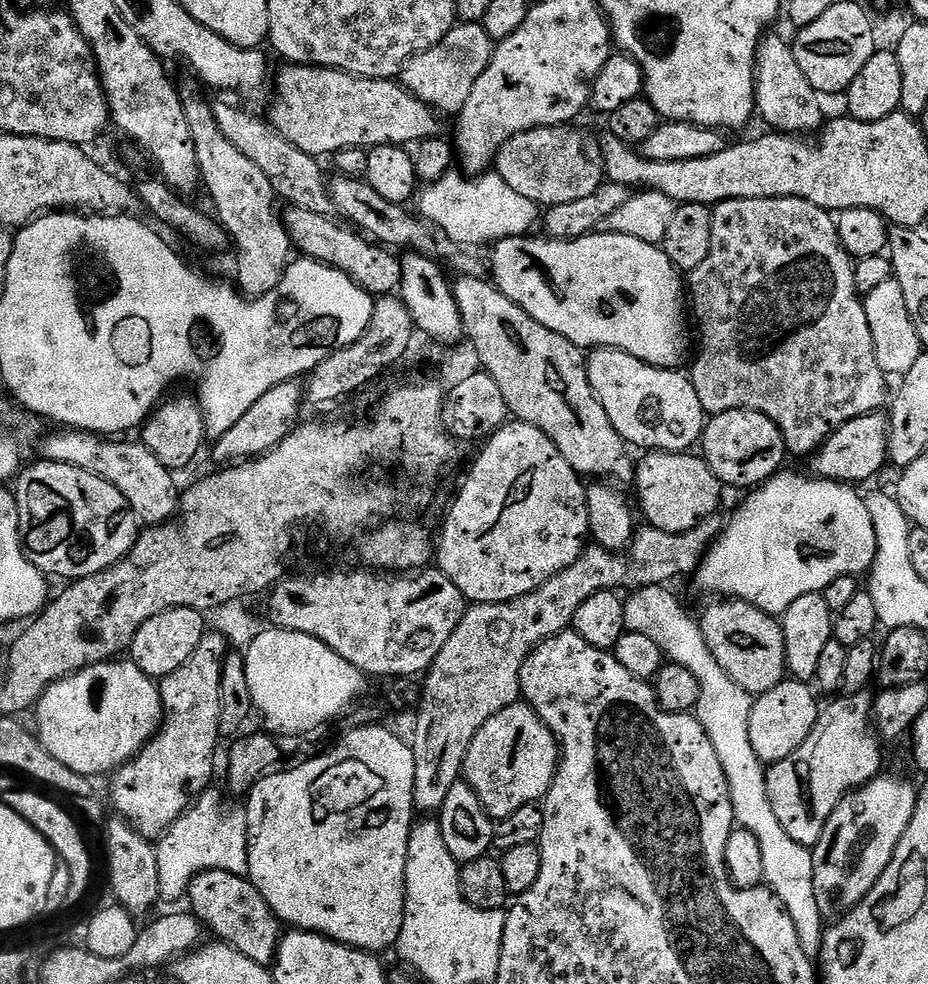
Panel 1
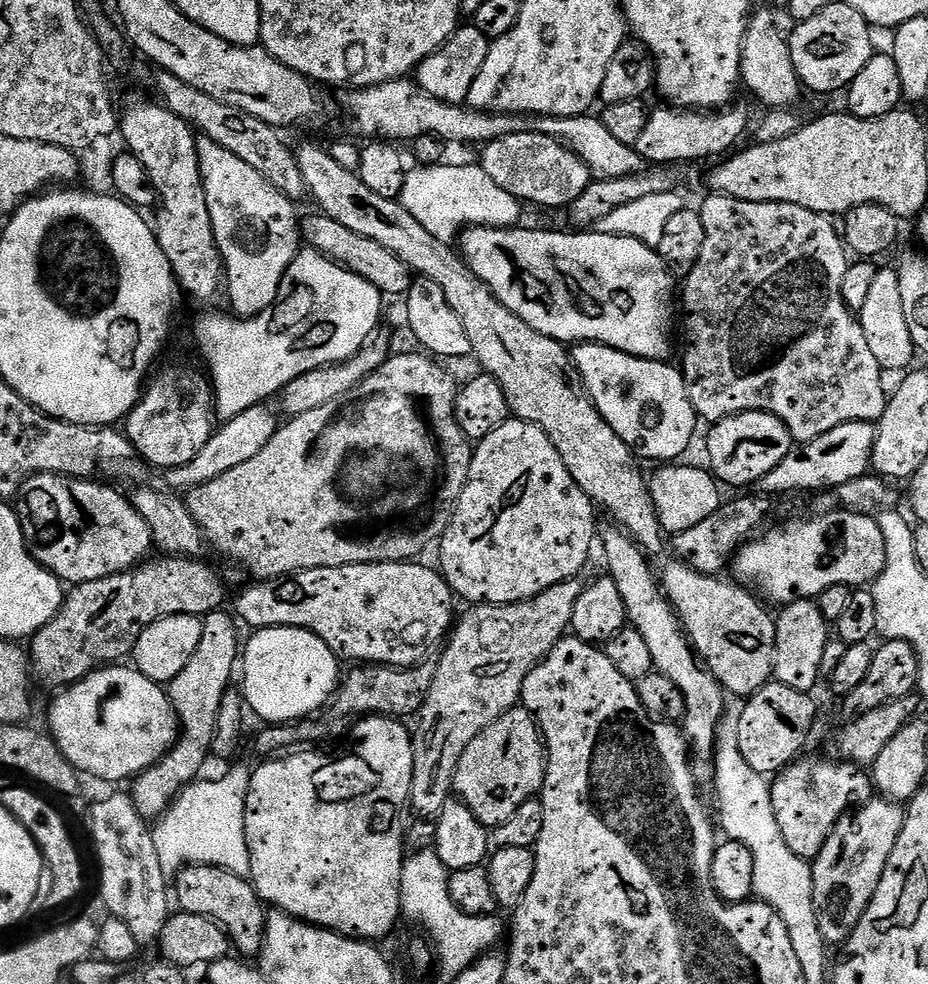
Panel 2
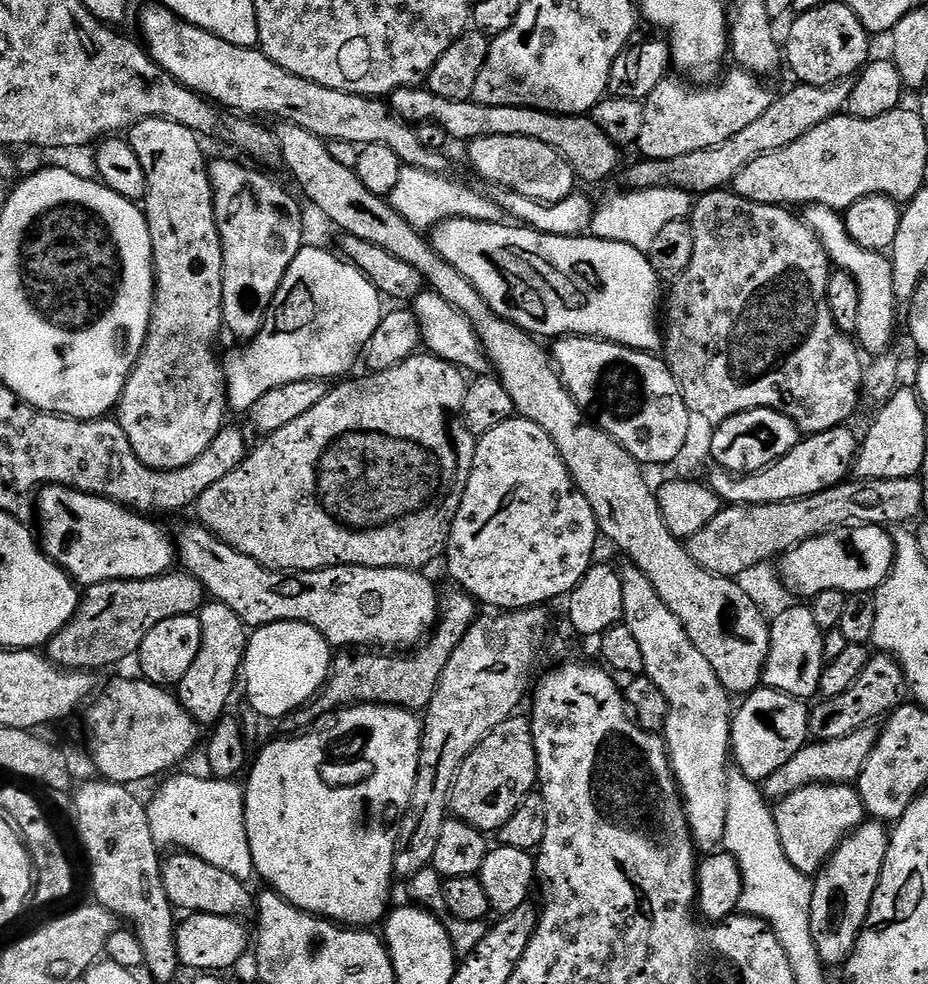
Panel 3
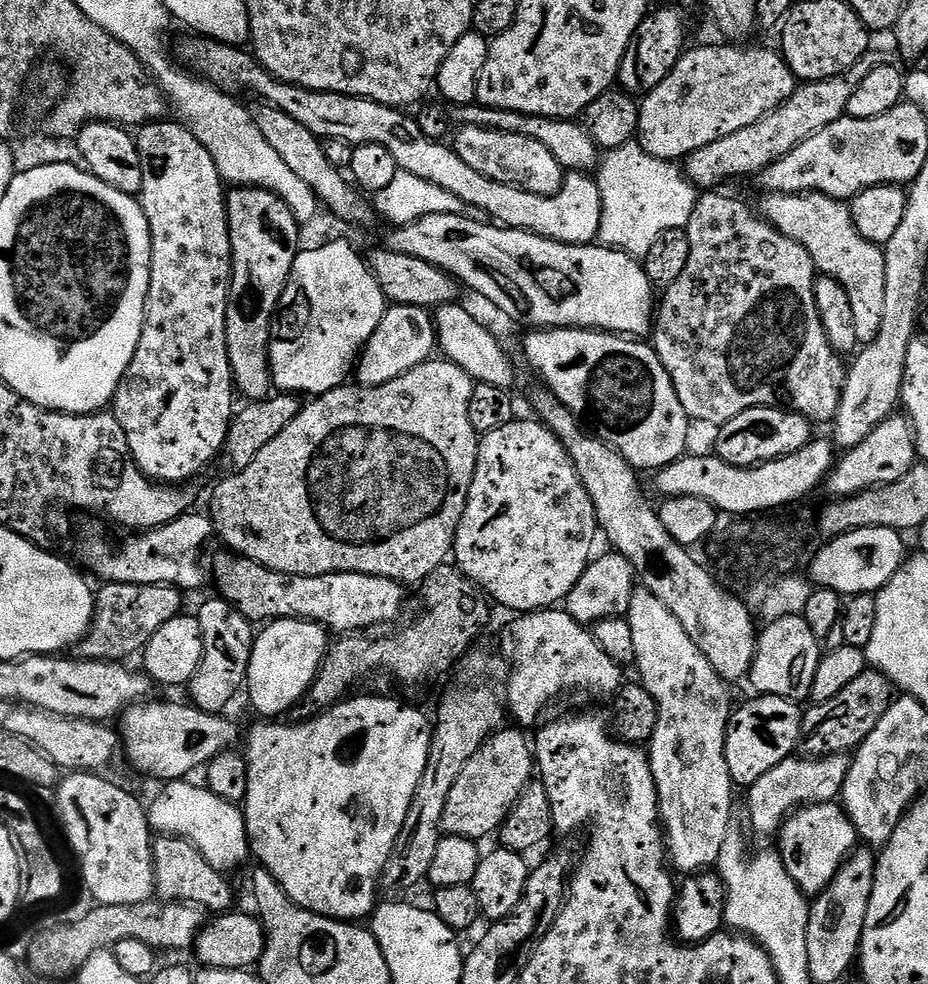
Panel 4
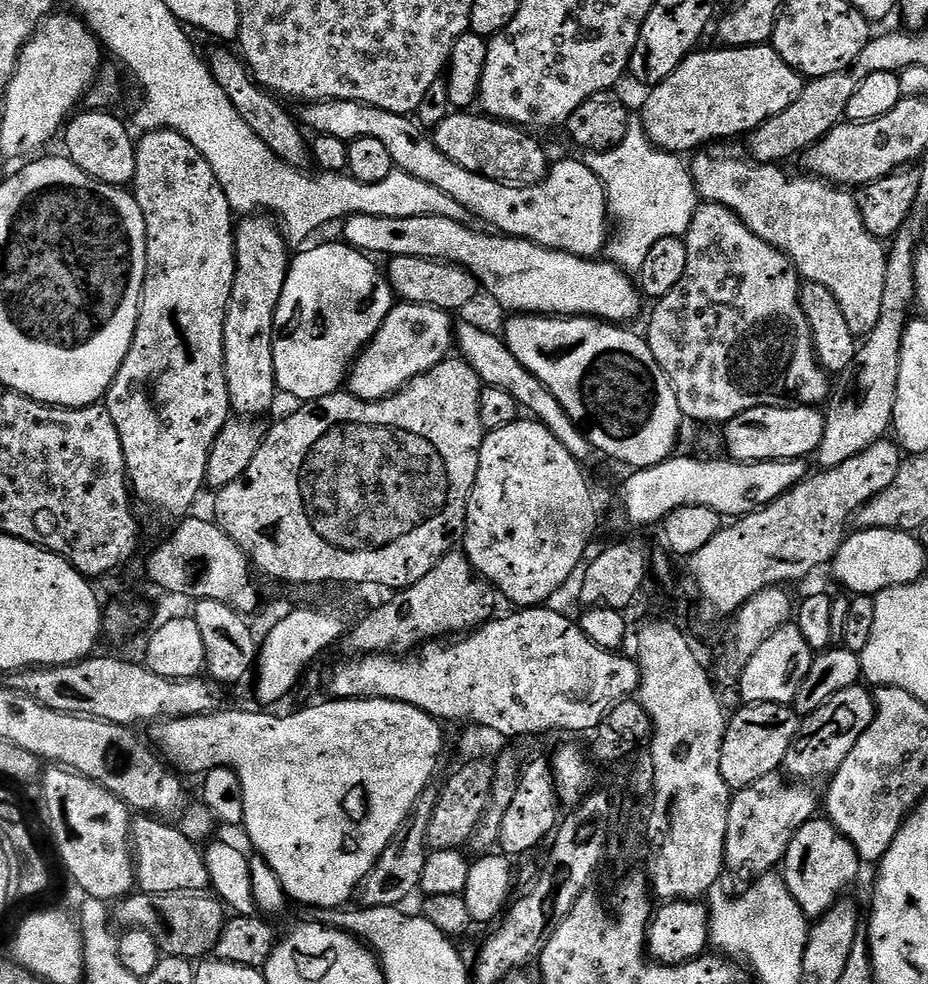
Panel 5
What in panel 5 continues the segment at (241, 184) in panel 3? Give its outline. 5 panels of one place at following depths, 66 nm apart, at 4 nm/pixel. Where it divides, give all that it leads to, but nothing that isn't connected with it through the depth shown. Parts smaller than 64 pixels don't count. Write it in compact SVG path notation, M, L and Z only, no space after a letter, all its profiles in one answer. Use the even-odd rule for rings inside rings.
M256 214L235 225L236 281L224 327L224 369L231 411L240 418L260 418L278 397L274 370L274 314L288 277L289 241L268 214Z

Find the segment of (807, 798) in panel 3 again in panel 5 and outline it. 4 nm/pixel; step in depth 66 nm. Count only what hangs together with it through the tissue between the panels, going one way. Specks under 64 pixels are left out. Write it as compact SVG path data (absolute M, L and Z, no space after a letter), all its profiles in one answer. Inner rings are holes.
M826 818L807 820L796 831L782 861L782 875L794 902L809 918L825 916L860 876L862 861L854 846Z

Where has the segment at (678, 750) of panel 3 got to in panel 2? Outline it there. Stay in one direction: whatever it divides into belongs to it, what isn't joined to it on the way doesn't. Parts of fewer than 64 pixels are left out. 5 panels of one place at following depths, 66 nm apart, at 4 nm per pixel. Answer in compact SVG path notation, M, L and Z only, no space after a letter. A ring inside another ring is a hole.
M607 527L599 529L598 540L601 545L604 543L604 560L608 563L607 575L611 576L618 586L622 602L626 602L628 624L636 628L638 634L642 634L642 638L646 638L650 646L653 669L670 678L670 682L674 682L674 686L682 694L682 731L690 745L691 755L697 761L711 761L716 750L716 731L720 728L720 718L726 707L726 694L690 645L679 616L664 594L657 573L652 573L652 568L648 565L649 557L644 549L623 528Z

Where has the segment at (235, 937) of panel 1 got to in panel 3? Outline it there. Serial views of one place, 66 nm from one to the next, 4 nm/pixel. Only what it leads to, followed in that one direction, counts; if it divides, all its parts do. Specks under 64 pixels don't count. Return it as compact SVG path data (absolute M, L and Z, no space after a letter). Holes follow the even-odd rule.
M177 851L174 856L168 860L165 859L162 864L164 873L164 885L168 901L172 903L173 909L180 910L185 908L185 913L201 912L202 914L218 914L219 916L234 916L237 918L251 917L254 912L254 892L251 892L249 885L243 880L239 880L232 874L212 866L210 862L203 861L202 858L193 855L188 851Z

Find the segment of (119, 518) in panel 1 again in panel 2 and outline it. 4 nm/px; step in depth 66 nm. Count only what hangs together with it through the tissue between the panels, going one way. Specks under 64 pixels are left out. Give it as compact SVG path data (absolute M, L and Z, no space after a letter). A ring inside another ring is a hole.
M40 472L20 487L20 495L14 500L28 553L72 586L127 572L154 548L150 526L146 526L131 499L96 482L92 478L78 480L75 476Z

